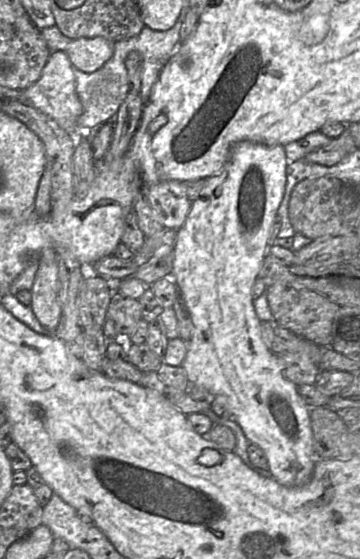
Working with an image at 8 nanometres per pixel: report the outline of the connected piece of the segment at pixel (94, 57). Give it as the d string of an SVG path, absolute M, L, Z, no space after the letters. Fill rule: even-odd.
M102 37L77 38L68 44L65 52L74 68L93 73L113 56L114 42Z

